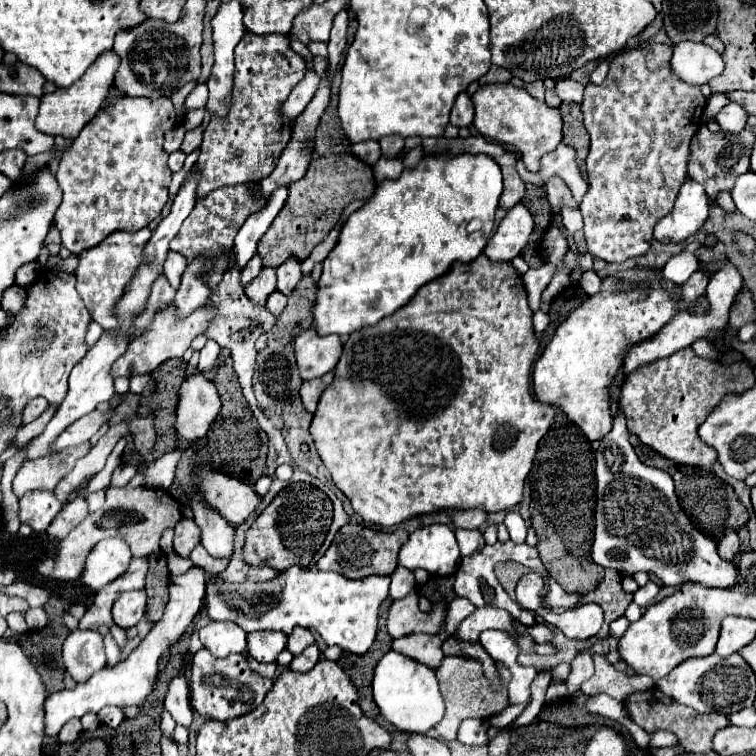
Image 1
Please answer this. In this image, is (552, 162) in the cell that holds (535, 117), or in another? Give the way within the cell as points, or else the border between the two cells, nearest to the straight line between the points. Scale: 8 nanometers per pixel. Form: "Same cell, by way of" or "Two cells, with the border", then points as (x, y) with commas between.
Two cells, with the border (503, 144), (515, 146), (522, 156), (524, 166), (531, 173), (538, 173), (541, 170), (541, 159), (547, 153), (555, 151), (562, 142)

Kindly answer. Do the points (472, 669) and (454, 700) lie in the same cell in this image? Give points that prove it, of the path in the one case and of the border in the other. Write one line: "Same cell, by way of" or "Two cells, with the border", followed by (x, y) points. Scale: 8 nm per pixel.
Same cell, by way of (453, 680)

